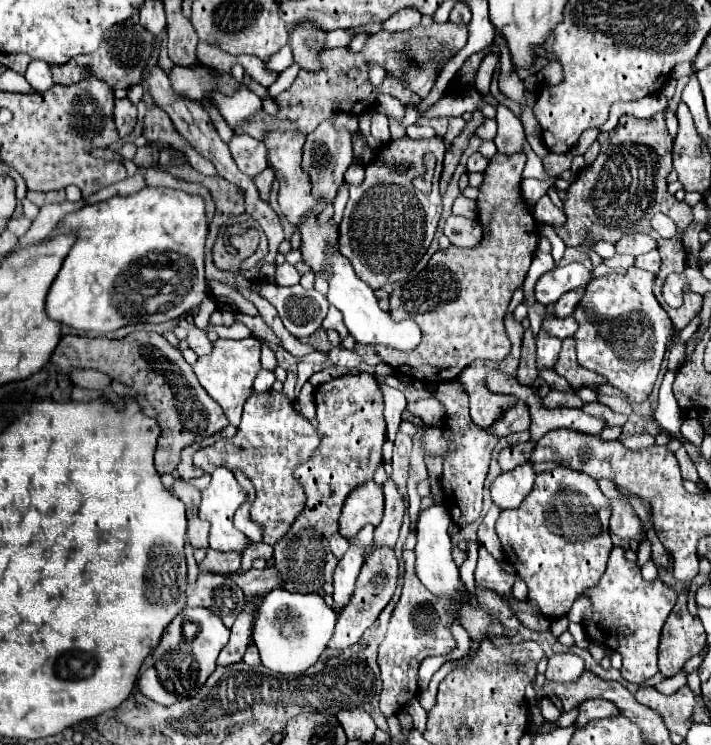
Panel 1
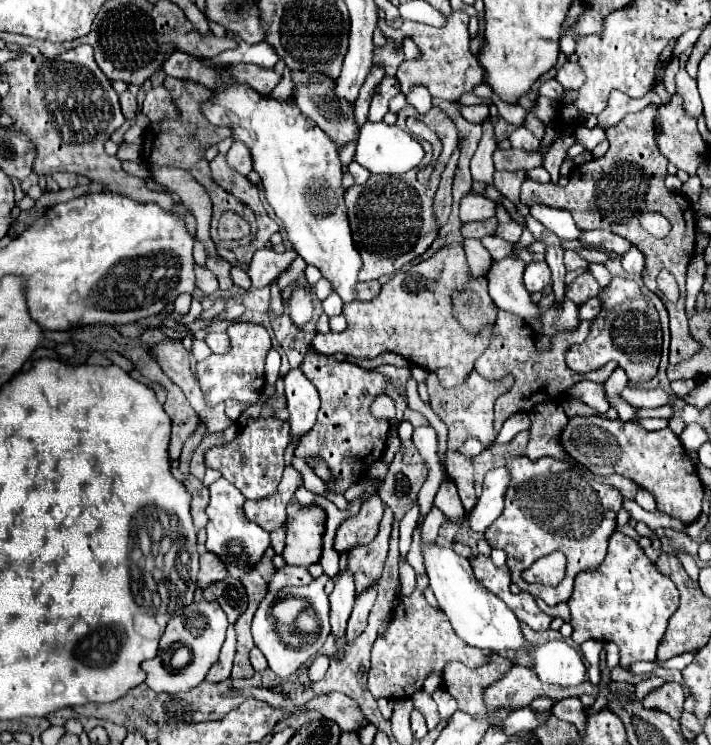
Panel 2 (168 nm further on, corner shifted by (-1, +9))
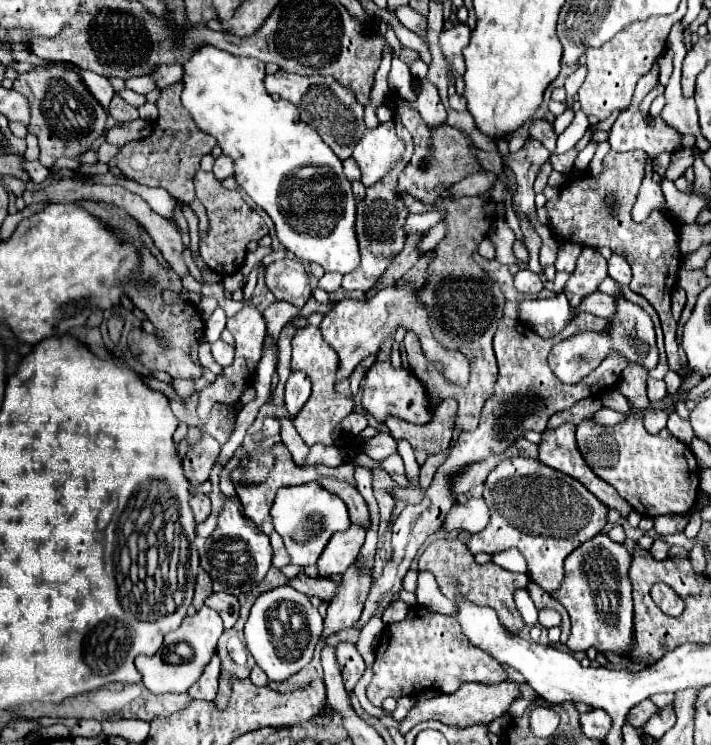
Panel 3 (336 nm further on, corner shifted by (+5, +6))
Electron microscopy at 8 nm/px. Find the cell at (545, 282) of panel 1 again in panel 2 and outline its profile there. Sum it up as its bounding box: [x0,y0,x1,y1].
[523,262,551,294]

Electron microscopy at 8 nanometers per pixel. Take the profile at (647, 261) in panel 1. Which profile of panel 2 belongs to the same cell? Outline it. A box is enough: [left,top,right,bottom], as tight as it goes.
[621,246,645,276]

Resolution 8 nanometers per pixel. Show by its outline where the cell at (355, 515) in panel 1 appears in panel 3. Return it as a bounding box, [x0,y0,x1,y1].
[317,523,365,577]

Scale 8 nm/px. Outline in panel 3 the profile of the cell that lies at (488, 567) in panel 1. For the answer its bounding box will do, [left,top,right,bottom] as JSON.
[419,539,529,633]

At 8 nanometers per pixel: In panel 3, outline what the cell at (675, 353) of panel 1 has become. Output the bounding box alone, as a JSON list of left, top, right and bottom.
[547,151,689,375]

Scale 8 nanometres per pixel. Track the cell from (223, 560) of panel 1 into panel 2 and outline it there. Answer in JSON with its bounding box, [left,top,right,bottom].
[197,552,227,590]

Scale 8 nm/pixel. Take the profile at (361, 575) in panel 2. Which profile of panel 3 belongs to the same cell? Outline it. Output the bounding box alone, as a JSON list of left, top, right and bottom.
[323,561,371,637]

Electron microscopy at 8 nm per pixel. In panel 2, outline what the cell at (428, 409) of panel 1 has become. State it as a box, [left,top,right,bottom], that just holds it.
[371,396,395,420]

